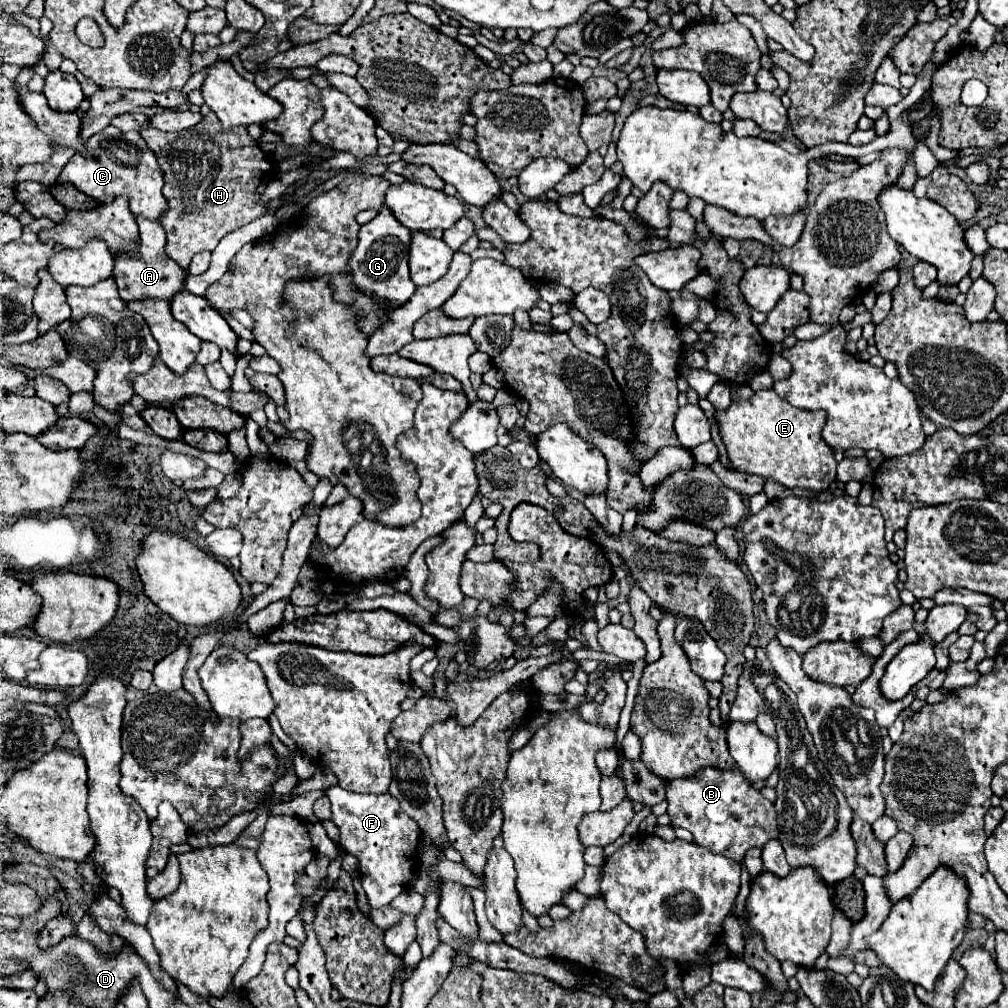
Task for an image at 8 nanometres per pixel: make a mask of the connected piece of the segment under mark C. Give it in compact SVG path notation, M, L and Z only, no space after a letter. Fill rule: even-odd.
M107 125L103 131L99 131L87 141L87 151L77 153L63 167L57 183L73 183L81 193L97 201L111 201L117 195L125 195L129 197L131 213L143 215L151 221L157 221L159 215L165 213L167 209L167 199L161 193L163 173L153 151L145 147L143 139L141 139L141 145L137 145L133 137L125 133L123 133L123 139L119 139L119 129L111 125ZM121 161L127 161L127 165L123 165Z

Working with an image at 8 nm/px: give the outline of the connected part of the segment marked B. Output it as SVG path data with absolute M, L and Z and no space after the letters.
M735 765L731 771L705 767L687 779L666 782L665 791L671 825L691 831L693 841L711 849L713 853L743 861L749 849L763 849L767 841L777 839L779 835L773 803L767 801L761 791L753 789L753 785L743 779L743 773Z

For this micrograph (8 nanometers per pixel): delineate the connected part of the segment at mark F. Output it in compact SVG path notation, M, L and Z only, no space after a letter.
M339 785L329 787L327 797L331 801L333 823L341 831L339 845L355 855L361 863L359 877L363 881L365 895L371 907L385 907L395 899L403 889L407 889L413 871L419 865L419 825L399 807L399 801L389 793L383 795L365 795L351 793Z

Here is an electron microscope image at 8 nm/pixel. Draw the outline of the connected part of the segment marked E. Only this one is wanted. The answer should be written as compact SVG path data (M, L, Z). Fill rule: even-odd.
M763 389L753 391L751 399L731 397L731 405L725 411L715 411L713 419L735 469L761 477L773 477L785 487L813 491L825 491L829 489L829 483L835 481L837 461L831 447L821 437L825 411L797 409L781 399L773 389Z

